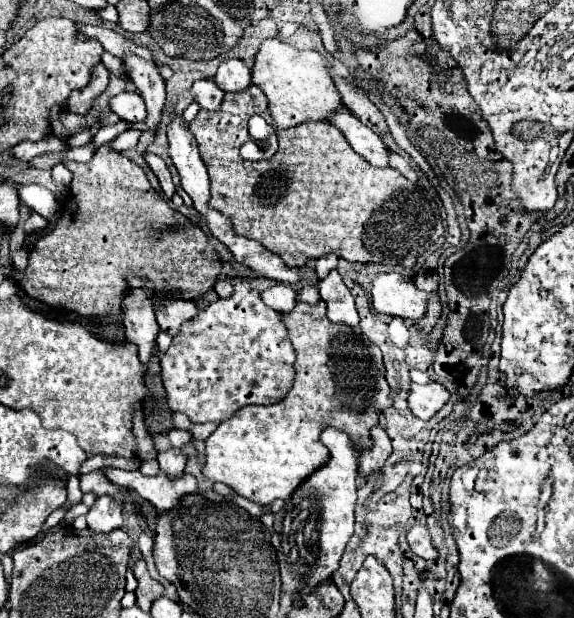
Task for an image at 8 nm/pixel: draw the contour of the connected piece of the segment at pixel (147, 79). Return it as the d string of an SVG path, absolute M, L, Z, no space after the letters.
M127 55L123 57L123 61L127 65L131 81L135 83L139 95L147 105L147 117L133 127L141 131L157 131L165 107L165 81L161 79L153 61L143 61L135 55Z

